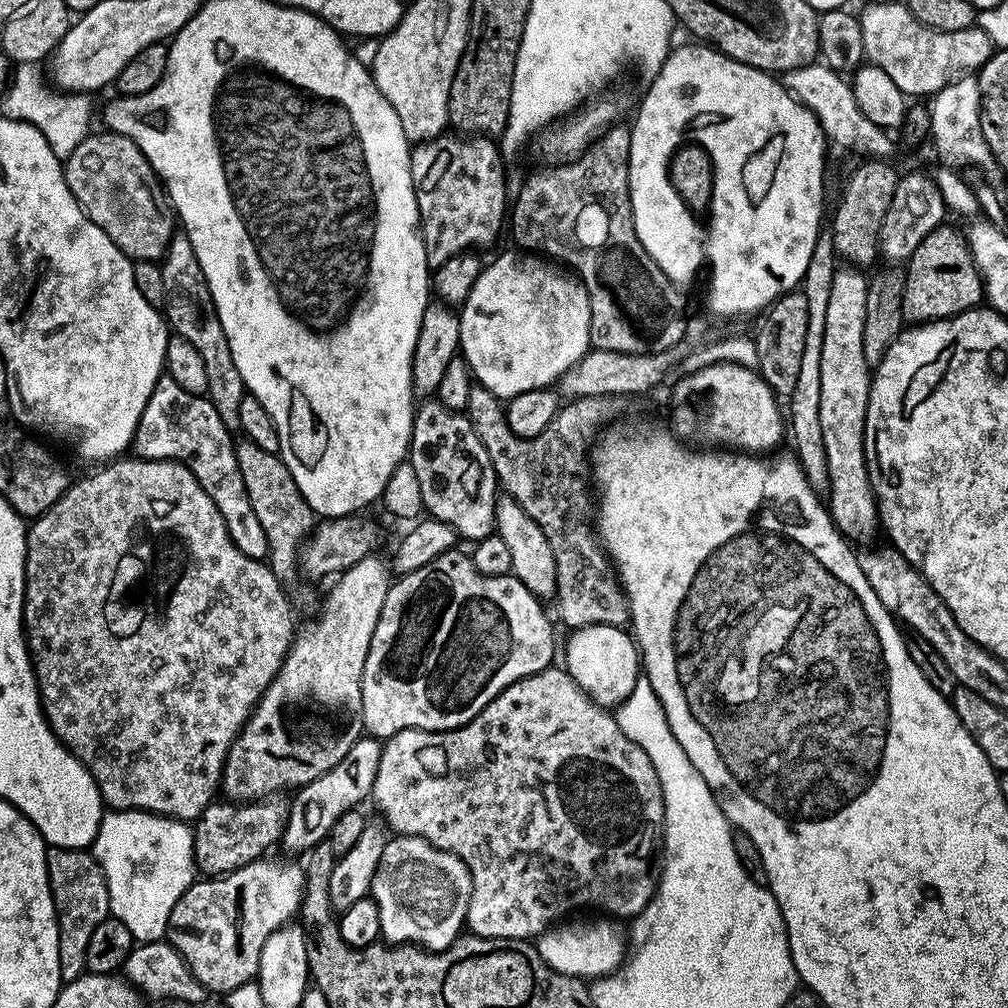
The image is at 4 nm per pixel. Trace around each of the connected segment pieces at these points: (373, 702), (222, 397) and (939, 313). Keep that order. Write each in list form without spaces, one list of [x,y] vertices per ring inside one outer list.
[[[453,550],[434,558],[434,562],[426,562],[418,570],[410,574],[400,576],[399,579],[389,587],[386,594],[386,602],[382,602],[382,614],[374,626],[374,634],[370,638],[370,650],[366,654],[364,663],[364,673],[362,674],[362,706],[360,707],[360,722],[363,731],[373,738],[387,738],[398,734],[407,728],[421,728],[427,732],[449,732],[452,728],[462,728],[464,725],[479,714],[506,686],[518,682],[527,676],[538,674],[546,670],[553,663],[552,655],[557,655],[558,644],[552,634],[552,624],[548,621],[548,616],[544,613],[541,601],[517,576],[511,574],[507,576],[490,577],[483,576],[472,561],[471,555],[467,551]]]
[[[173,235],[168,243],[168,250],[162,257],[160,269],[162,286],[166,286],[162,315],[175,335],[186,338],[186,342],[190,342],[190,346],[194,346],[194,350],[202,354],[202,362],[206,362],[207,399],[211,400],[214,410],[218,410],[222,422],[229,430],[239,429],[238,406],[246,395],[246,389],[238,374],[238,366],[234,366],[230,342],[226,342],[222,322],[218,322],[206,274],[202,274],[202,266],[198,266],[198,258],[194,254],[194,246],[190,246],[188,236]]]
[[[941,226],[926,234],[903,269],[906,290],[902,290],[902,314],[909,325],[949,320],[959,312],[977,307],[985,299],[984,282],[972,261],[965,233],[948,227]]]

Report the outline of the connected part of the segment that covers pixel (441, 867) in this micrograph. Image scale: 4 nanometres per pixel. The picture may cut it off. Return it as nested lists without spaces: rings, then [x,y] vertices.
[[[396,836],[385,843],[378,870],[374,870],[370,898],[378,906],[380,935],[389,945],[414,944],[429,950],[449,948],[461,935],[468,919],[468,903],[472,893],[470,870],[454,854],[435,848],[417,836]]]

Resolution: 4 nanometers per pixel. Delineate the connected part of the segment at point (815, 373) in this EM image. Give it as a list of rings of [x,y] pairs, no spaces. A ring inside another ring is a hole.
[[[822,234],[816,240],[816,245],[814,246],[814,254],[810,254],[810,266],[806,266],[806,274],[802,281],[802,291],[806,294],[806,302],[810,306],[810,326],[806,326],[806,347],[802,350],[802,366],[798,373],[798,379],[794,385],[794,394],[790,394],[786,397],[786,428],[790,433],[790,440],[792,436],[792,444],[796,449],[794,449],[794,455],[797,460],[799,460],[802,470],[806,474],[806,478],[810,482],[810,486],[813,488],[817,494],[827,493],[828,490],[828,471],[826,470],[826,446],[822,446],[822,421],[818,418],[818,405],[822,402],[822,334],[826,330],[826,305],[830,303],[830,285],[834,282],[834,274],[838,267],[838,257],[836,251],[834,250],[834,242],[832,241],[831,235]]]

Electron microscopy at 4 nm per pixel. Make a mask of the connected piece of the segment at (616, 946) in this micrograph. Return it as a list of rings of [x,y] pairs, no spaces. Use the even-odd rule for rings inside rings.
[[[615,919],[576,920],[573,924],[560,922],[538,937],[535,946],[550,968],[567,976],[599,978],[609,976],[626,959],[626,932]]]

